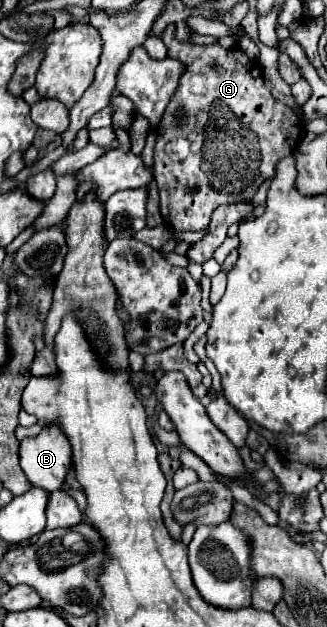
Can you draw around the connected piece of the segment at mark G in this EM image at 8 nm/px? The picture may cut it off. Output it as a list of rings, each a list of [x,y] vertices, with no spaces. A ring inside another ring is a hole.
[[[170,23],[160,35],[150,33],[164,41],[168,57],[182,61],[186,73],[178,85],[178,93],[170,99],[166,113],[162,115],[162,125],[158,129],[156,147],[154,147],[154,177],[160,189],[160,213],[172,229],[182,231],[204,231],[210,223],[210,215],[218,205],[234,201],[250,201],[258,187],[274,175],[276,163],[282,157],[292,155],[300,139],[300,121],[296,113],[274,99],[272,93],[264,87],[262,67],[258,59],[246,57],[238,47],[224,49],[222,45],[194,45],[188,41],[176,39],[176,25]],[[176,111],[184,113],[184,119],[176,121]],[[186,183],[196,183],[196,191],[186,191]]]

